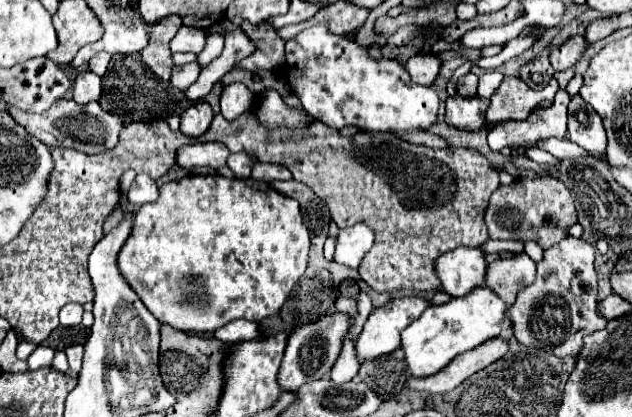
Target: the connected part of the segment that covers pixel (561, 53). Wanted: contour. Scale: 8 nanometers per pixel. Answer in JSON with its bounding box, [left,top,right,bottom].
[551,37,587,71]

